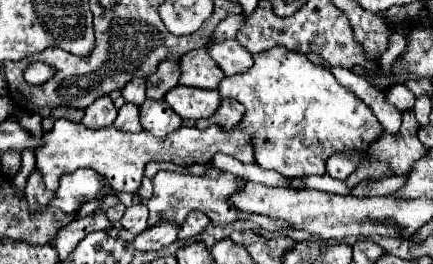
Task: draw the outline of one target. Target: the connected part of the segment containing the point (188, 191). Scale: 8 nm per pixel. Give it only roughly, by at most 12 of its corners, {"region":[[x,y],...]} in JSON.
{"region":[[157,172],[149,226],[181,224],[193,210],[213,224],[253,220],[277,230],[269,216],[229,202],[243,190],[237,176]]}

